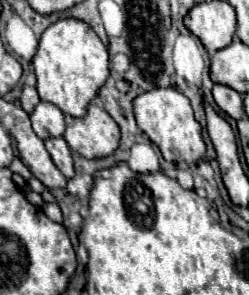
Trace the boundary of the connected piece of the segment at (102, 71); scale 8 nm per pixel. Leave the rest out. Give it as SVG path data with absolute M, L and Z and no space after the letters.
M60 19L42 33L32 65L38 79L40 99L56 105L66 115L76 119L82 119L88 113L90 101L110 77L108 49L90 25L76 19Z

